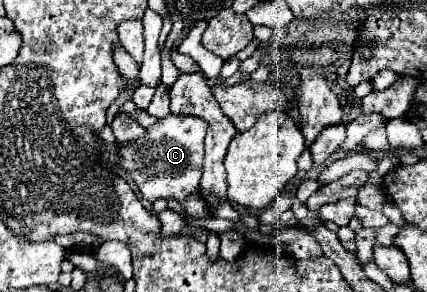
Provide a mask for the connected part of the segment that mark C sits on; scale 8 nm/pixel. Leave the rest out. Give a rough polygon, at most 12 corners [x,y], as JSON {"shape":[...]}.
{"shape":[[168,114],[120,166],[140,194],[184,200],[203,173],[208,124]]}

